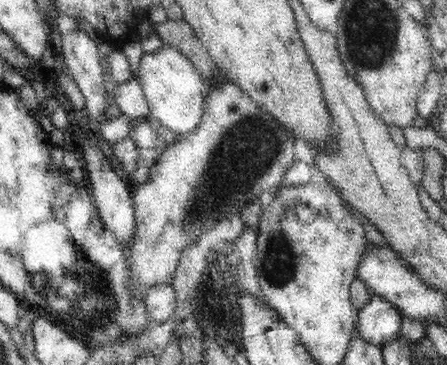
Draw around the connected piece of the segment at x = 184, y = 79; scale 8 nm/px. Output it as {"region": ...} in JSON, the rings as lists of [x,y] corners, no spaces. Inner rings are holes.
{"region":[[[164,45],[156,53],[144,54],[137,81],[143,88],[153,118],[175,136],[192,134],[200,126],[206,106],[206,86],[192,62],[176,48]]]}

